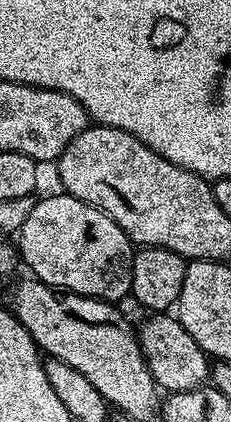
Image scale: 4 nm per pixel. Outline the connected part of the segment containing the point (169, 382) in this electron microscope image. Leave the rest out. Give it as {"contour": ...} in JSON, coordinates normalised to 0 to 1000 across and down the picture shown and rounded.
{"contour":[[[654,746],[597,773],[602,820],[671,910],[727,934],[857,922],[900,900],[905,848],[758,746]]]}

